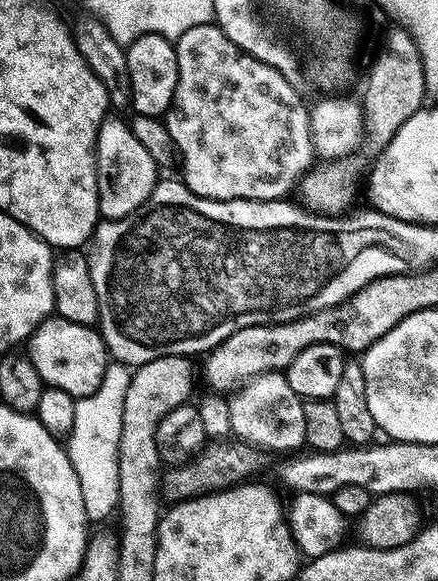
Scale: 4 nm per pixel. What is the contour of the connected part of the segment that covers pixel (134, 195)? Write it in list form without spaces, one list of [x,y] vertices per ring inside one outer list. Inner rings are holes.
[[[108,116],[98,129],[98,143],[94,149],[98,158],[98,212],[103,219],[123,218],[148,200],[160,181],[160,167],[148,156],[144,144],[136,140],[131,123],[122,118]]]

